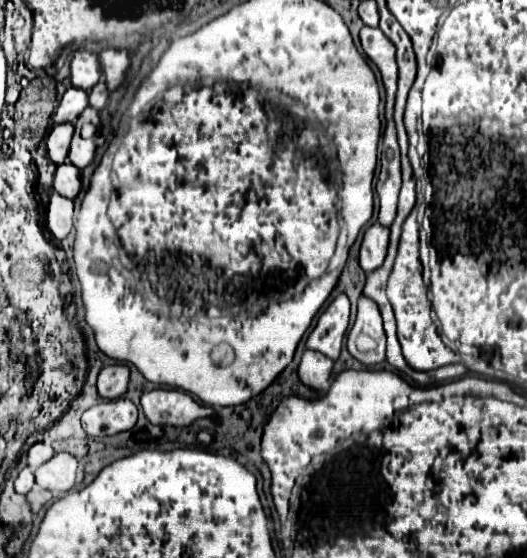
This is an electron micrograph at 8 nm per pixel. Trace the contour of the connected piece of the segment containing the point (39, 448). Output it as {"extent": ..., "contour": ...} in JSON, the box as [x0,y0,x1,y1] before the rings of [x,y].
{"extent":[27,442,55,468],"contour":[[[45,442],[33,444],[33,446],[29,448],[29,452],[27,452],[29,468],[39,468],[39,466],[45,464],[53,454],[55,454],[55,450],[53,450],[49,444],[45,444]]]}

